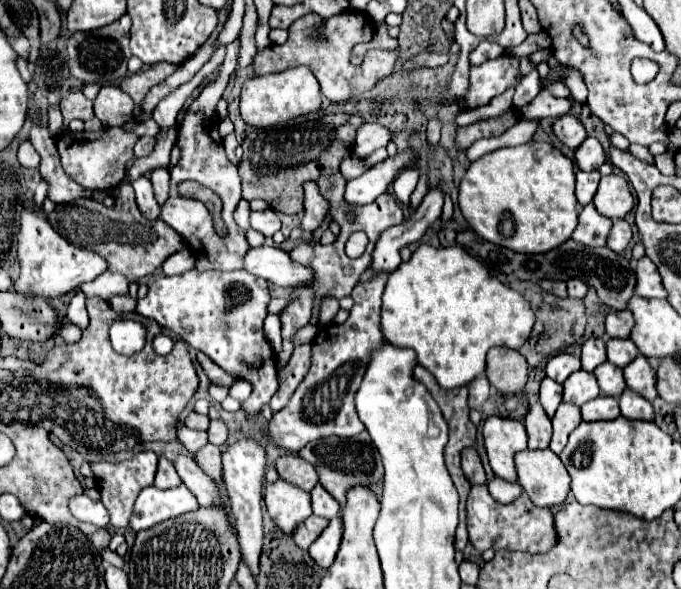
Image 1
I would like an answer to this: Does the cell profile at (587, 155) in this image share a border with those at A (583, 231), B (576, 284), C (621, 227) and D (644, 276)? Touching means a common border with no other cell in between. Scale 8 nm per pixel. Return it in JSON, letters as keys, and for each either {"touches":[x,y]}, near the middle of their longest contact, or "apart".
{"A":"apart","B":"apart","C":"apart","D":"apart"}

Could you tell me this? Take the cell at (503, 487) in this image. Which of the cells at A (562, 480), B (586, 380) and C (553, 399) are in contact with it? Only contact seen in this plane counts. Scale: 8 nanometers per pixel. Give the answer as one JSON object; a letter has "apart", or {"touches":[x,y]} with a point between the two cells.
{"A":{"touches":[520,485]},"B":"apart","C":"apart"}

